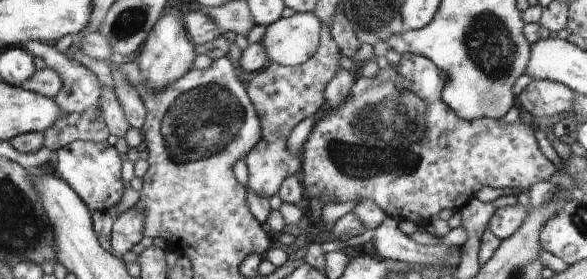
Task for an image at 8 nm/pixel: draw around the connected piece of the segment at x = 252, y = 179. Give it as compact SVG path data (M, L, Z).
M322 23L320 32L320 43L317 52L300 65L280 65L271 63L269 66L261 69L255 77L246 85L247 94L257 111L260 118L261 138L258 143L246 154L245 160L248 166L248 184L247 189L252 196L267 197L273 196L283 181L288 176L299 174L302 165L301 151L290 151L287 146L287 139L291 134L292 128L299 124L303 119L321 112L327 106L326 98L324 97L324 90L327 83L343 68L341 67L342 52L339 50L337 44L333 40L330 33L330 24Z

